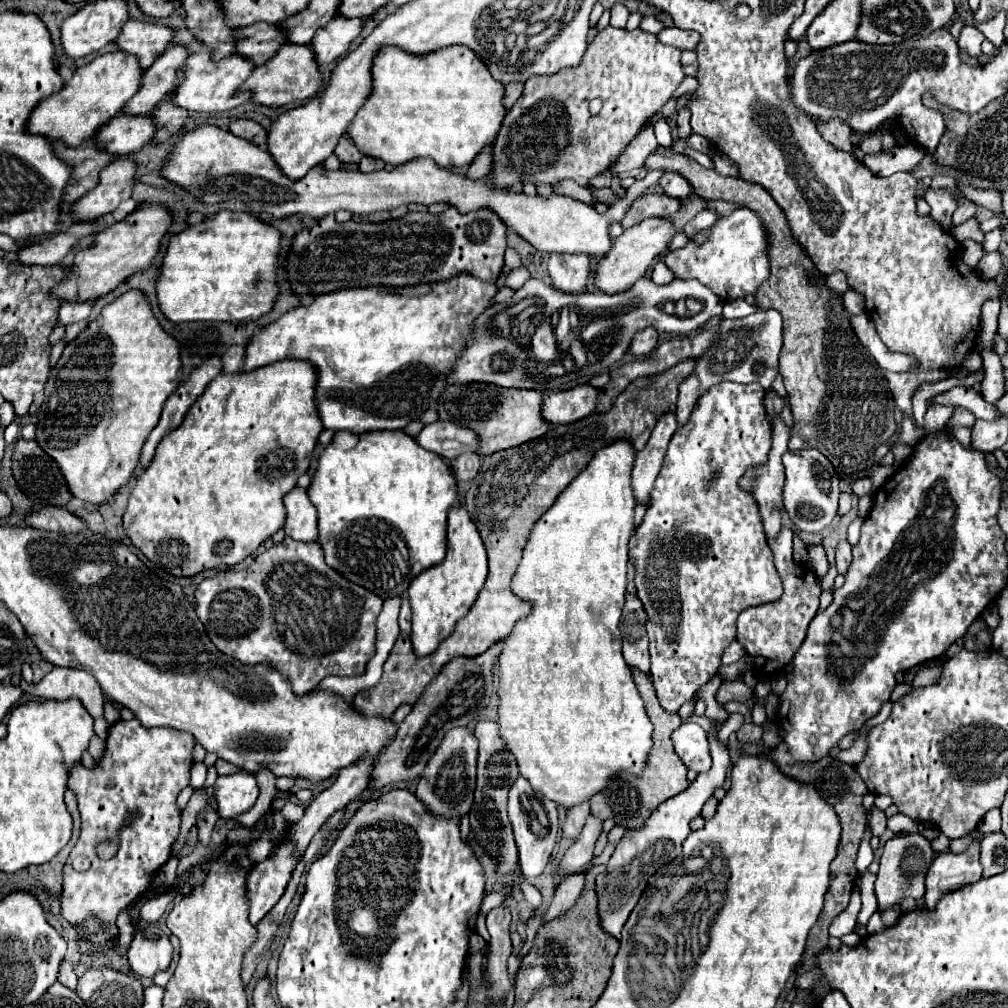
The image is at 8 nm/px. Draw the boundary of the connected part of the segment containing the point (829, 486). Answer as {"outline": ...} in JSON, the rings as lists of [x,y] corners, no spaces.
{"outline":[[[800,449],[786,451],[784,457],[786,467],[786,485],[784,485],[784,507],[802,531],[822,531],[832,523],[838,509],[840,495],[840,479],[832,467],[832,463],[818,449]]]}

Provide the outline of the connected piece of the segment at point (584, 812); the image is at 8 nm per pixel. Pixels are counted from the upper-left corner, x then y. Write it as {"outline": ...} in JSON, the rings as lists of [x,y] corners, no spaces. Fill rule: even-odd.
{"outline":[[[584,801],[576,807],[568,807],[566,809],[566,821],[564,821],[564,827],[562,827],[564,835],[566,837],[578,837],[588,815],[590,815],[590,803],[588,801]]]}

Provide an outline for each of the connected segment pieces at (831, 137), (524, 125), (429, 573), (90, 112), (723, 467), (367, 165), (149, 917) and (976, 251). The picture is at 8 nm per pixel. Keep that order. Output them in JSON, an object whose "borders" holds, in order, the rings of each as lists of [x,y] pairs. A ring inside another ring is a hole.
{"borders":[[[[830,119],[830,121],[816,121],[816,127],[820,131],[820,135],[832,143],[834,147],[838,149],[844,149],[844,151],[852,151],[852,143],[850,143],[850,127],[840,121],[840,119]]],[[[606,27],[588,45],[588,51],[578,67],[564,69],[550,77],[528,79],[520,99],[514,103],[510,113],[506,113],[498,131],[494,145],[494,175],[488,177],[492,185],[510,189],[524,181],[552,185],[562,179],[574,179],[580,185],[588,185],[590,177],[606,171],[642,129],[642,125],[646,125],[648,119],[660,111],[660,107],[676,91],[684,79],[680,55],[682,51],[676,51],[676,47],[656,43],[656,35],[640,29],[626,31]]],[[[458,505],[448,511],[448,551],[442,563],[422,571],[408,587],[412,603],[412,645],[418,657],[426,657],[454,631],[454,625],[470,611],[488,575],[486,547],[468,511]]],[[[122,51],[106,53],[96,57],[92,63],[76,69],[70,81],[64,87],[42,99],[30,113],[26,131],[32,135],[44,135],[46,139],[54,141],[60,139],[68,147],[78,147],[86,139],[90,139],[108,119],[122,113],[124,103],[138,91],[140,87],[140,67],[132,55],[122,55]]],[[[724,381],[724,383],[718,383],[714,387],[710,387],[700,399],[698,403],[694,405],[692,413],[690,413],[690,419],[686,421],[686,425],[680,427],[680,431],[674,433],[670,445],[668,445],[668,453],[664,457],[664,465],[660,469],[660,475],[654,483],[654,489],[650,493],[650,503],[648,503],[648,509],[646,509],[646,515],[642,519],[642,523],[634,529],[634,535],[630,539],[630,563],[634,565],[636,569],[636,575],[634,575],[634,583],[636,583],[636,591],[638,591],[638,599],[642,601],[644,605],[644,611],[648,615],[648,621],[646,621],[646,631],[648,631],[648,639],[650,639],[650,661],[652,661],[652,683],[654,683],[654,689],[656,689],[656,697],[660,701],[660,705],[666,709],[666,711],[672,711],[676,713],[686,701],[692,701],[694,699],[694,693],[704,685],[708,683],[718,667],[720,667],[720,655],[722,655],[722,649],[728,647],[728,643],[732,643],[734,635],[736,635],[736,619],[738,615],[752,607],[752,605],[762,605],[762,603],[772,603],[772,601],[778,601],[782,597],[782,581],[776,573],[776,567],[774,567],[774,559],[772,559],[772,551],[766,543],[766,535],[764,535],[764,529],[762,529],[762,517],[760,517],[760,511],[756,509],[756,501],[752,499],[750,493],[742,491],[738,487],[738,479],[744,475],[744,471],[752,465],[762,465],[766,463],[768,459],[768,451],[770,451],[770,443],[772,443],[772,425],[770,425],[770,419],[766,415],[766,407],[764,407],[764,387],[760,383],[748,383],[748,385],[742,385],[742,383],[732,383],[732,381]]],[[[362,157],[362,161],[360,161],[358,169],[360,169],[362,173],[380,171],[380,169],[384,169],[384,161],[380,161],[380,159],[372,159],[372,157]]],[[[174,891],[164,893],[164,895],[160,895],[160,897],[154,897],[154,899],[148,899],[148,901],[142,905],[142,909],[140,909],[140,917],[142,917],[144,921],[150,921],[150,923],[158,921],[172,899],[174,899]]],[[[964,241],[962,249],[964,249],[964,257],[962,257],[964,263],[968,267],[976,267],[978,261],[980,261],[980,257],[982,257],[982,247],[978,243],[974,243],[974,241]]]]}

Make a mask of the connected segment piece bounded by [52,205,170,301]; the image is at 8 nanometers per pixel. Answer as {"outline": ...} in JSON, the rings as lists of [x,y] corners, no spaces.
{"outline":[[[142,205],[130,213],[124,221],[118,221],[102,229],[94,243],[76,253],[76,259],[68,275],[52,287],[52,295],[60,301],[94,301],[110,293],[132,273],[148,269],[160,249],[160,241],[170,227],[170,213],[160,205]]]}

